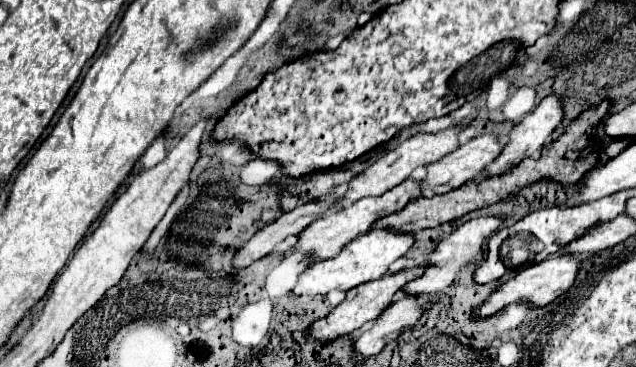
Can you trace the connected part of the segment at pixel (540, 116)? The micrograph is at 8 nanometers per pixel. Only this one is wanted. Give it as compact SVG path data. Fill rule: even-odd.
M547 97L547 99L543 99L537 107L535 107L535 111L533 113L529 113L523 121L519 121L515 127L513 127L513 131L509 133L509 141L507 141L507 145L503 147L503 151L499 153L499 157L489 165L489 167L485 167L473 181L475 183L481 183L483 179L489 179L489 175L501 175L501 173L507 173L509 169L513 169L513 167L517 167L523 159L527 159L527 157L533 157L549 139L551 139L551 135L553 135L553 131L555 131L555 127L561 123L561 119L563 119L563 107L561 107L561 101L557 101L557 97Z

